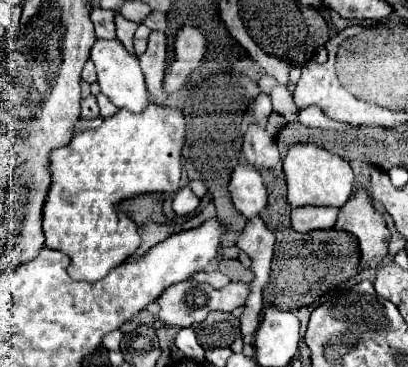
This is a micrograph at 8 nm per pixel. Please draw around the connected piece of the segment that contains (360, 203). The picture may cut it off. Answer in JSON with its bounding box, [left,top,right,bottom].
[335,187,389,269]

